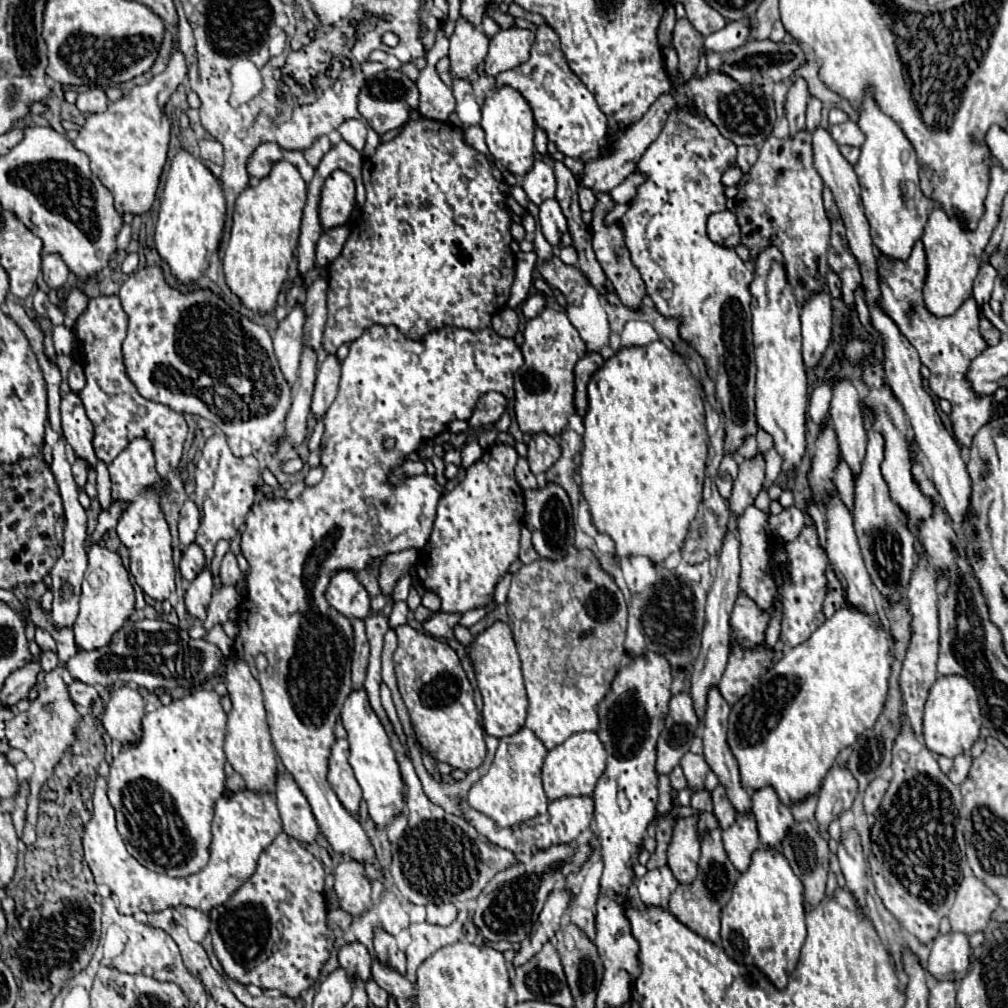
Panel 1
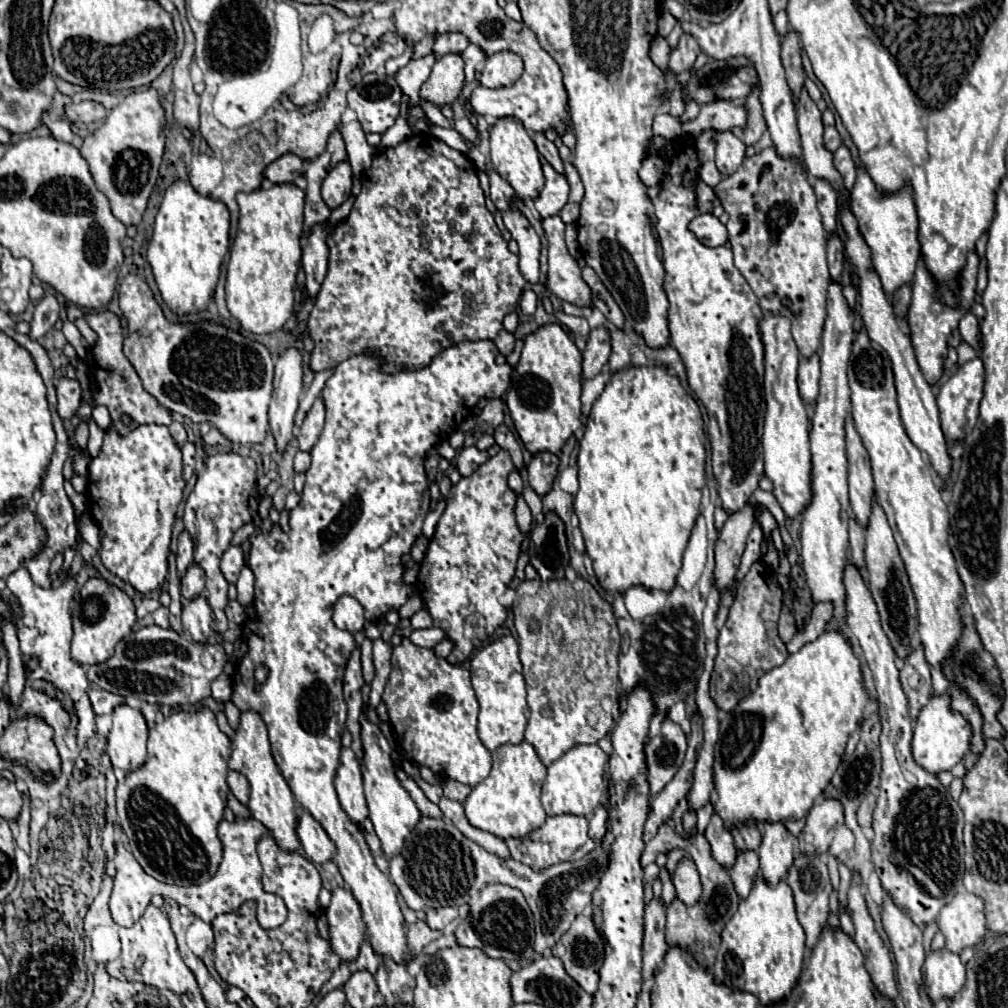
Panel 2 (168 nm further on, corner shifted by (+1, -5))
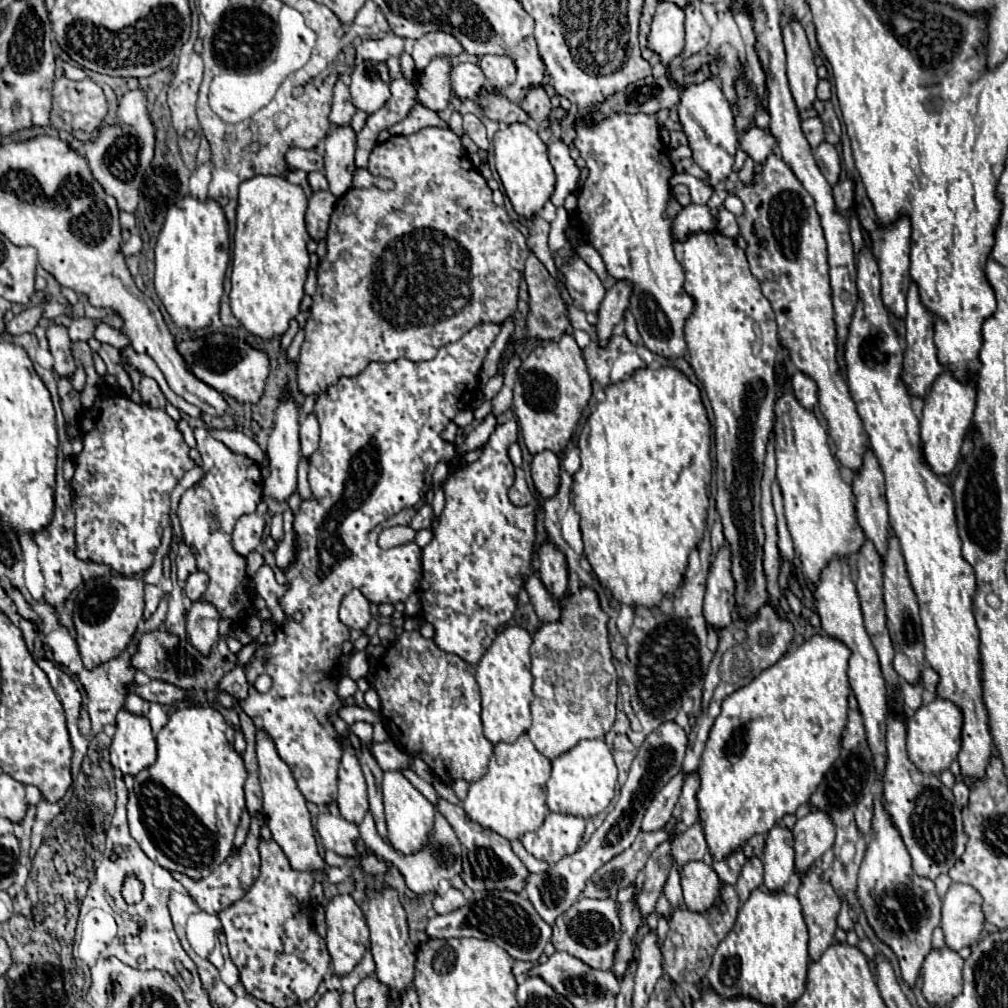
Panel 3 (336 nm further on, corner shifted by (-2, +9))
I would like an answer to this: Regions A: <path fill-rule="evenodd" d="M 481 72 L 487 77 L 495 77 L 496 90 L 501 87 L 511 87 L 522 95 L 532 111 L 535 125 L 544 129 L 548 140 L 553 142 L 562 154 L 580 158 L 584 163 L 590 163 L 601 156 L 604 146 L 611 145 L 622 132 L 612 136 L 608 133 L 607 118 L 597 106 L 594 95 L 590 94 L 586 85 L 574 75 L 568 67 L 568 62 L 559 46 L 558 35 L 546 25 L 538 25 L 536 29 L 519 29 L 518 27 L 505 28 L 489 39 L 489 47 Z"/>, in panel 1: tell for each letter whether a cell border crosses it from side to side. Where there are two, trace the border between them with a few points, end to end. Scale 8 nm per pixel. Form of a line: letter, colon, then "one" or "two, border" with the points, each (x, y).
A: two, border (533, 31), (533, 42), (526, 60), (513, 68), (500, 72), (495, 77)

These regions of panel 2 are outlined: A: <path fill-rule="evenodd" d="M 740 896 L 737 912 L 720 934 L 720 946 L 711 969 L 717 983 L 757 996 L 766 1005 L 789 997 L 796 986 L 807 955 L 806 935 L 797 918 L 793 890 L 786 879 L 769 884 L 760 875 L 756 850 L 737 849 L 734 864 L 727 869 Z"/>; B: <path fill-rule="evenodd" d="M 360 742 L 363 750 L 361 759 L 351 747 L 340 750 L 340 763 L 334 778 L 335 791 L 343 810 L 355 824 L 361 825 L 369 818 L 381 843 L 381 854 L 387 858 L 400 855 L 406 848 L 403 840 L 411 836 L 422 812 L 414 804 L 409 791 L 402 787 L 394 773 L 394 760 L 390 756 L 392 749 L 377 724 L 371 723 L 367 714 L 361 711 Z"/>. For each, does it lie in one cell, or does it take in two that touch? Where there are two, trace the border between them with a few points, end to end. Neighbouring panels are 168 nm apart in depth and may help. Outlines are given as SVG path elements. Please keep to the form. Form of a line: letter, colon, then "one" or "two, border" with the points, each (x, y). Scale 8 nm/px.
A: two, border (759, 873), (752, 879), (749, 893), (740, 899)
B: two, border (360, 759), (361, 783), (363, 785), (368, 817)

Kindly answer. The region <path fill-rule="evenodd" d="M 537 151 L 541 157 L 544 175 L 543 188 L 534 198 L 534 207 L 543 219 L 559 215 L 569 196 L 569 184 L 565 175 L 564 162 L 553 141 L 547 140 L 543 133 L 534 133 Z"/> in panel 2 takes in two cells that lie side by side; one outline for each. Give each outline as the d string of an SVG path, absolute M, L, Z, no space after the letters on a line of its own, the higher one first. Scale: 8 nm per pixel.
M534 133L533 139L540 157L545 159L552 168L556 169L557 173L565 175L564 162L559 157L559 151L557 151L557 146L553 141L547 140L543 133Z
M540 159L544 175L543 188L534 198L534 207L543 219L559 215L569 196L567 177L557 173L545 159Z

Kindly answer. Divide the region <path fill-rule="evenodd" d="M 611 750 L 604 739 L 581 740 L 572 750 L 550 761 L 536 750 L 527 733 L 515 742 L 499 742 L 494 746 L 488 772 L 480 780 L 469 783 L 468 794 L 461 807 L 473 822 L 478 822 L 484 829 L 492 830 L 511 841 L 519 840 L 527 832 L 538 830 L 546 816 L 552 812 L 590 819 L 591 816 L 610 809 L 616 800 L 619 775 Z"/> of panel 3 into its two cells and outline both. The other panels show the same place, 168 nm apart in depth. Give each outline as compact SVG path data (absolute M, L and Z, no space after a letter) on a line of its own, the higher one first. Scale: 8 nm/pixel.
M527 733L522 734L522 736L516 739L515 742L499 742L499 744L495 744L494 746L493 754L489 760L488 772L486 772L486 774L484 774L484 776L482 776L480 780L469 783L468 794L466 795L465 800L462 801L461 807L473 822L478 822L478 824L480 824L480 826L482 826L484 829L492 830L492 832L500 834L500 836L503 836L503 838L506 838L507 840L519 840L519 838L521 838L522 835L527 834L527 832L538 830L538 828L540 828L540 826L542 826L542 824L544 823L546 816L550 814L550 809L546 805L547 781L548 779L550 779L550 773L551 761L548 760L546 756L542 755L541 752L538 752L538 750L536 750L536 746L534 746L534 743L532 742L532 740L530 740Z
M604 739L581 740L572 750L551 761L546 796L550 813L567 814L587 820L610 809L619 788L619 775L611 750Z

